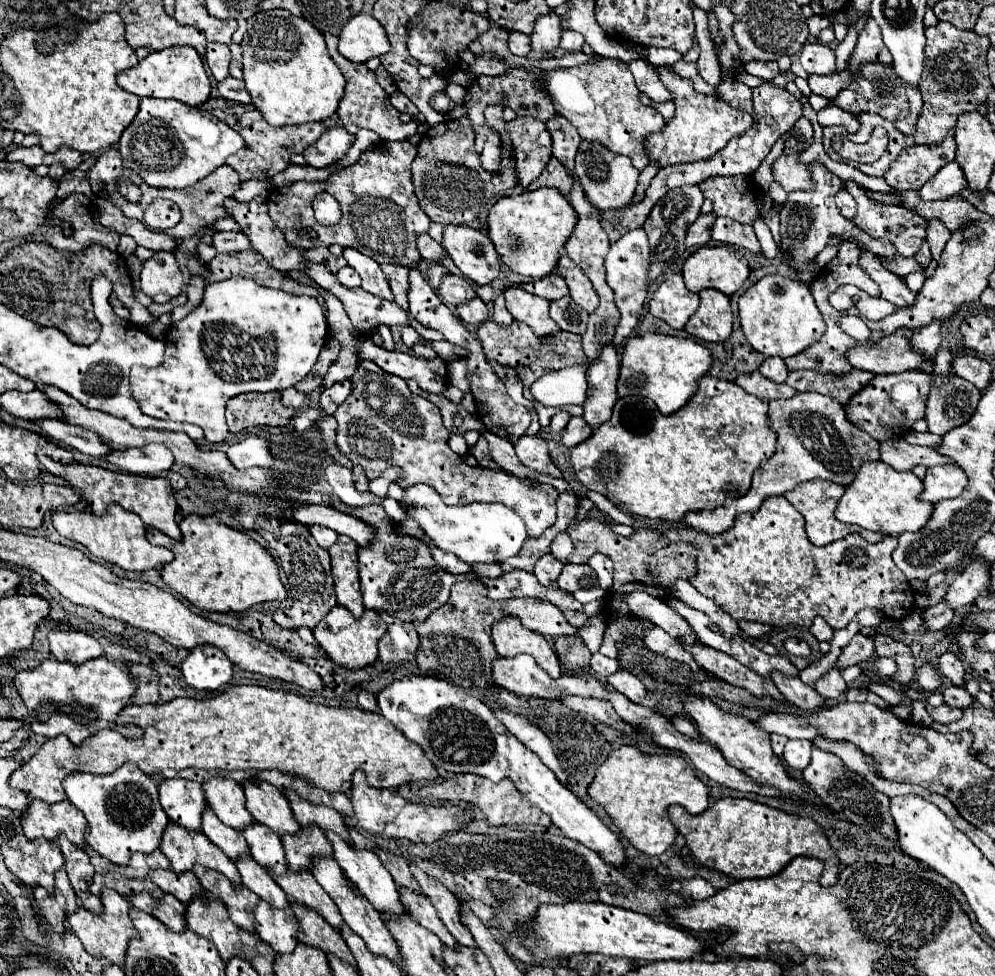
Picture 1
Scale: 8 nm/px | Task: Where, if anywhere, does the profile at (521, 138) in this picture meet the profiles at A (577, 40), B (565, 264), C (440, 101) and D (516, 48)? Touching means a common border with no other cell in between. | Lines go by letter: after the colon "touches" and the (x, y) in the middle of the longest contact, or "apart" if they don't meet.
A: apart
B: apart
C: apart
D: apart

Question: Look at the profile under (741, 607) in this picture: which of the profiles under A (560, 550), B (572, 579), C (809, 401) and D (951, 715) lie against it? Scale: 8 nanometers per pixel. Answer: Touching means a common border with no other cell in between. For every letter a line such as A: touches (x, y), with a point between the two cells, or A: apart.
A: apart
B: apart
C: touches (703, 531)
D: apart

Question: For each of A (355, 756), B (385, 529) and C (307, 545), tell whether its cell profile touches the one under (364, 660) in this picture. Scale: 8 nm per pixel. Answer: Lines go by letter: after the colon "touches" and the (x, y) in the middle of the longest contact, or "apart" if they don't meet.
A: apart
B: touches (374, 610)
C: touches (324, 617)

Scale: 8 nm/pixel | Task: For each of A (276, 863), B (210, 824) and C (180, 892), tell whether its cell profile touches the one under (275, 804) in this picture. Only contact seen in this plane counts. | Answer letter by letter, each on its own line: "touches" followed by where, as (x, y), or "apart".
A: touches (267, 828)
B: apart
C: apart

